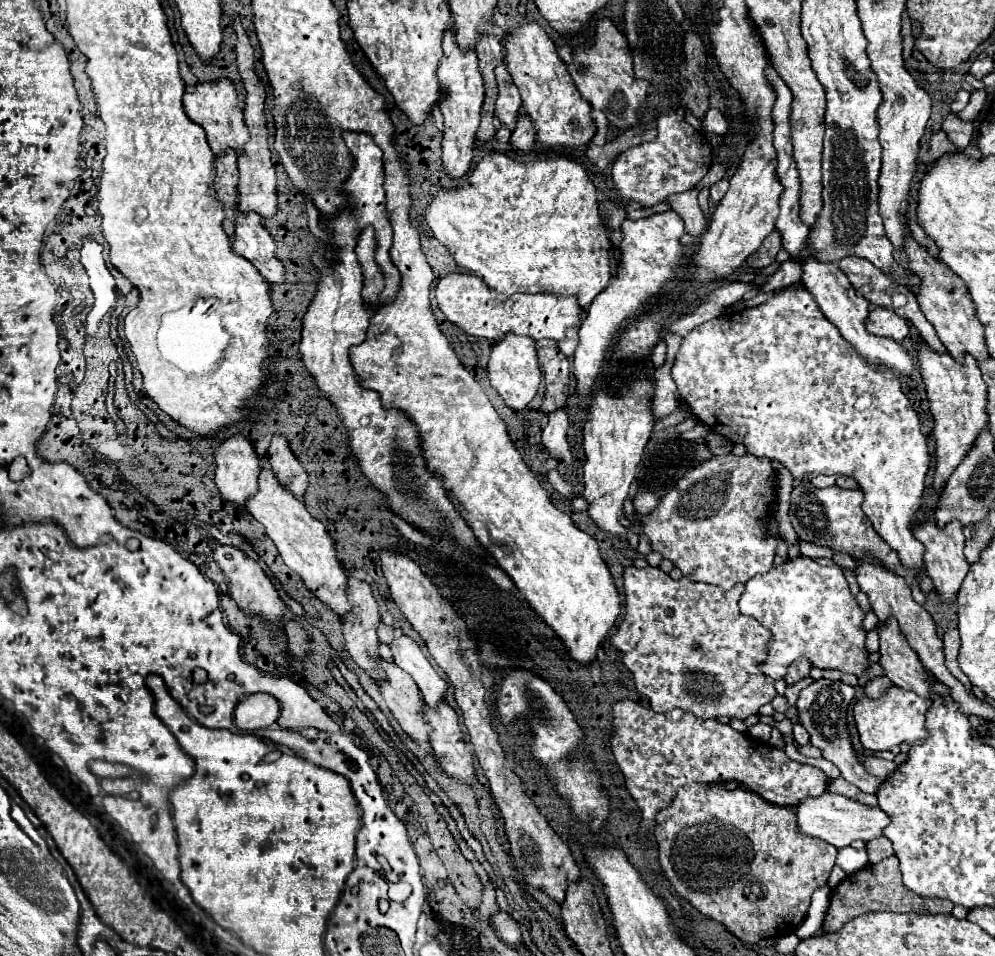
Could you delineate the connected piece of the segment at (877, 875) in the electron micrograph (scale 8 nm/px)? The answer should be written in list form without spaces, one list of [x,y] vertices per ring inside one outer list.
[[[886,858],[878,864],[870,864],[854,874],[850,874],[846,880],[842,880],[830,898],[828,914],[824,920],[824,930],[826,932],[836,932],[840,930],[848,920],[864,914],[864,912],[896,912],[917,914],[950,914],[952,912],[952,902],[936,900],[936,898],[916,898],[904,884],[902,884],[902,874],[898,868],[898,858]]]

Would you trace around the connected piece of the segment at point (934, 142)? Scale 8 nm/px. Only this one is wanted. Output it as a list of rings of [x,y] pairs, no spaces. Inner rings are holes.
[[[944,130],[936,132],[936,134],[932,136],[932,140],[930,140],[930,154],[942,158],[942,156],[946,156],[946,154],[950,154],[950,152],[956,152],[956,148],[954,148],[952,142],[948,140],[946,132],[944,132]]]

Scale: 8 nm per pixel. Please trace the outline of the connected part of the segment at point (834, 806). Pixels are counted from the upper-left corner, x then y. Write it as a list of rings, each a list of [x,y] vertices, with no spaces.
[[[822,794],[818,798],[806,798],[796,808],[796,816],[798,816],[798,826],[804,834],[822,838],[836,848],[850,846],[854,840],[868,842],[872,838],[880,838],[884,826],[890,822],[888,814],[884,814],[878,806],[874,806],[874,808],[864,806],[860,802],[844,798],[840,794]]]

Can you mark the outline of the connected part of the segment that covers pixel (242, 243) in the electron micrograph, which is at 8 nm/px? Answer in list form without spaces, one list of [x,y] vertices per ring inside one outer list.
[[[236,214],[236,234],[232,240],[232,250],[252,262],[268,284],[286,282],[284,264],[276,258],[276,242],[264,230],[258,214]]]

